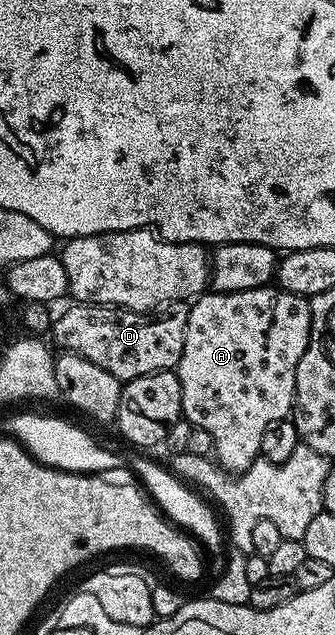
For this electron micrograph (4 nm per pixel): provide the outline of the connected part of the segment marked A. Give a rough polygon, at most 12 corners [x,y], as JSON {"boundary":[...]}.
{"boundary":[[193,299],[182,418],[243,474],[291,417],[310,303]]}

